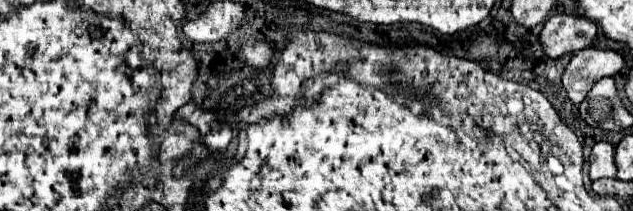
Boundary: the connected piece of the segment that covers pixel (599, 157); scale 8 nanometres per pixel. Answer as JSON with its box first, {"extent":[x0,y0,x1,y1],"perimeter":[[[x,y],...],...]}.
{"extent":[590,142,616,180],"perimeter":[[[596,142],[590,156],[590,180],[600,178],[614,178],[616,164],[614,164],[614,146],[608,142]]]}

